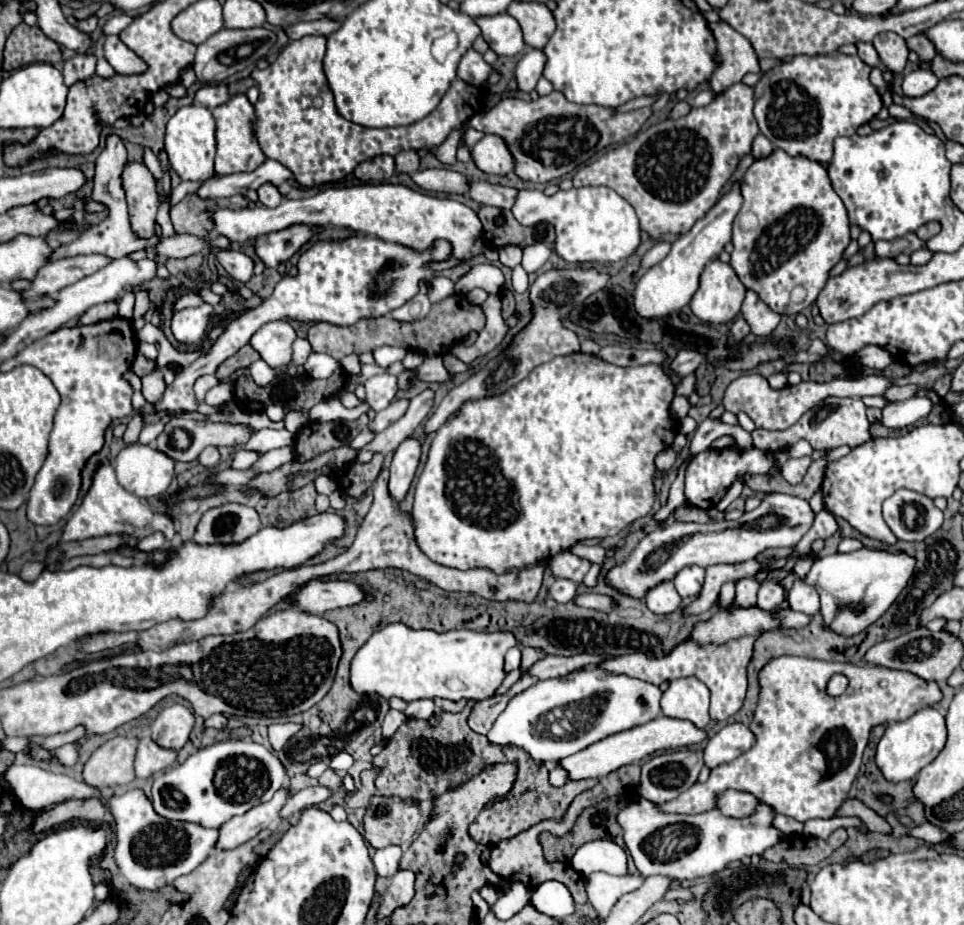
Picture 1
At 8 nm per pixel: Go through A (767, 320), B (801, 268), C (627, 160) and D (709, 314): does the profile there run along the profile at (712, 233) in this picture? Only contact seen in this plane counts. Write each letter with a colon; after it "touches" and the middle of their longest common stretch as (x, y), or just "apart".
A: apart
B: touches (738, 210)
C: touches (696, 220)
D: touches (699, 279)

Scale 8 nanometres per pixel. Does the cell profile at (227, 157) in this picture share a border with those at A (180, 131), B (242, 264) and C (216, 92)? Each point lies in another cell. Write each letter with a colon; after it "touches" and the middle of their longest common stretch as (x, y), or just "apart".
A: touches (215, 140)
B: apart
C: touches (221, 103)

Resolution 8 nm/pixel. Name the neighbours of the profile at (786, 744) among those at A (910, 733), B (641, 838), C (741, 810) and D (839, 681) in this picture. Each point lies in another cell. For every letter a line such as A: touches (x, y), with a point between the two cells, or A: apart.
A: touches (910, 716)
B: touches (682, 813)
C: touches (735, 789)
D: touches (844, 690)

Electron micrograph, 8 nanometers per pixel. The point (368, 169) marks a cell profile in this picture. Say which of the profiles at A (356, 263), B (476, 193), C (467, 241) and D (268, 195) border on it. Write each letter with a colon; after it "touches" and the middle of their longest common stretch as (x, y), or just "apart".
A: apart
B: apart
C: touches (374, 182)
D: apart

